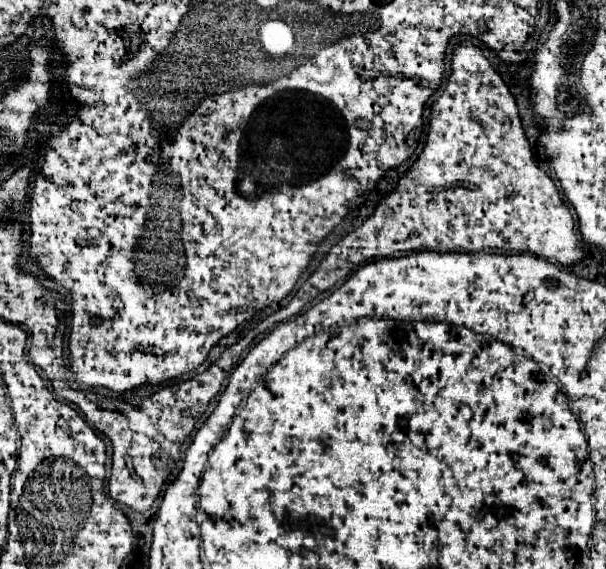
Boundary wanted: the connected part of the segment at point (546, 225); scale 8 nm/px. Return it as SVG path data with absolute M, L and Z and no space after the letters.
M459 44L453 54L453 72L449 84L441 94L441 136L427 138L425 150L417 162L411 166L407 176L399 180L399 186L381 198L375 214L367 218L355 232L347 234L339 244L335 244L321 260L317 272L303 286L305 304L345 280L353 268L377 256L391 258L393 254L419 250L479 252L495 248L535 254L563 266L575 266L585 258L569 208L565 206L553 180L537 166L533 158L531 144L521 128L515 98L511 96L507 84L477 46Z

